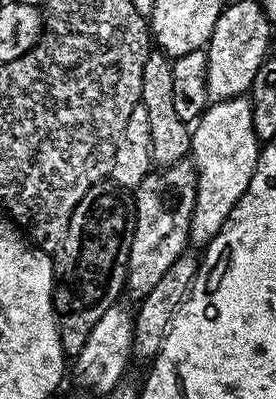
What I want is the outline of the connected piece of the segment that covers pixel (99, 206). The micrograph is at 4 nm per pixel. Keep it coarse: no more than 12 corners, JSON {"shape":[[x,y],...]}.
{"shape":[[92,185],[57,248],[62,354],[126,286],[134,196]]}

